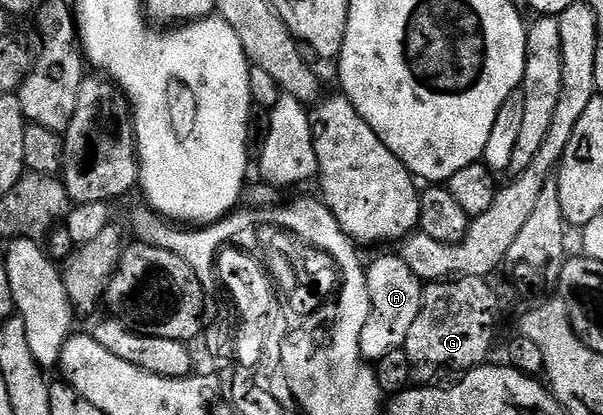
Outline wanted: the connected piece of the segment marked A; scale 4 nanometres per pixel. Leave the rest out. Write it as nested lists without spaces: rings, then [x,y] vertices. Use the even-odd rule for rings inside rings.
[[[400,254],[381,255],[373,264],[368,264],[365,272],[369,290],[369,316],[361,329],[360,351],[362,359],[376,361],[383,353],[400,351],[405,338],[419,317],[423,280],[407,265]]]

